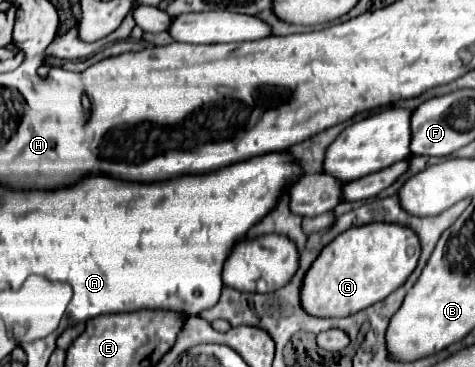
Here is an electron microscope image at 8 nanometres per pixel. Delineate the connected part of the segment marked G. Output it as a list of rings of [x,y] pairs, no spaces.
[[[372,222],[350,228],[336,236],[306,272],[302,286],[302,304],[314,316],[352,316],[376,302],[382,302],[400,288],[414,272],[420,258],[418,234],[392,222]]]

